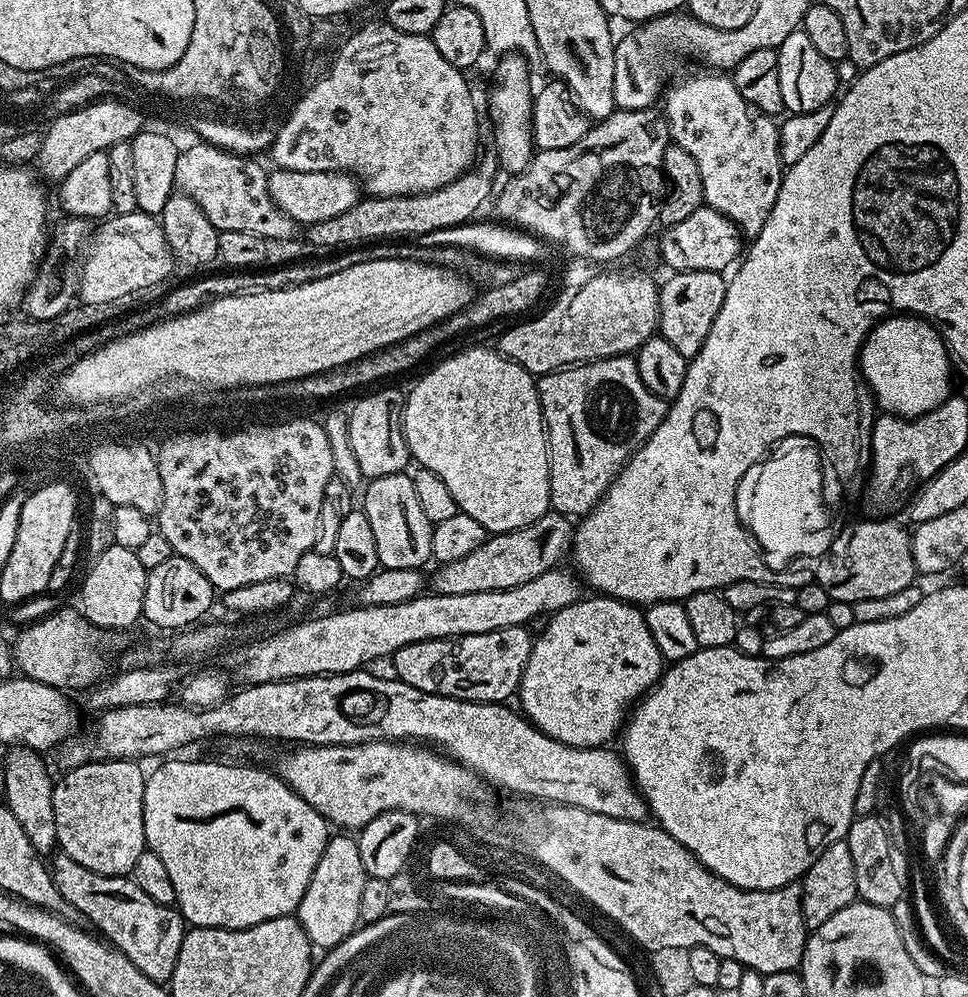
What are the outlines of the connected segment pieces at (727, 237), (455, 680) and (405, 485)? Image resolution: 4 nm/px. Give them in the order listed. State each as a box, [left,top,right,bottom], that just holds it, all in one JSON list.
[[660,206,742,273],[390,627,533,703],[362,471,432,570]]

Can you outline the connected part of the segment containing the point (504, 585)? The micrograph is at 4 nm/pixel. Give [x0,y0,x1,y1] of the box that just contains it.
[430,510,574,594]

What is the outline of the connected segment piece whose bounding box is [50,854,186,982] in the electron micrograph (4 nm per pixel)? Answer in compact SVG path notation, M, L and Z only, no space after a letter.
M63 854L50 860L50 871L62 898L76 907L103 939L126 954L146 978L171 981L186 931L186 921L175 907L154 902L128 876L103 876Z

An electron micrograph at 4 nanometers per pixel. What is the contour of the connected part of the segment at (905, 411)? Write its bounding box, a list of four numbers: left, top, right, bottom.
[861,314,952,419]

